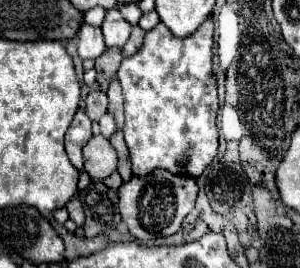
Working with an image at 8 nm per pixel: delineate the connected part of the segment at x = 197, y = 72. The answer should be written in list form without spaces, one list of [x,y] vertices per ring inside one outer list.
[[[212,18],[190,38],[176,38],[160,22],[144,34],[138,52],[122,60],[118,70],[126,106],[126,124],[122,132],[134,176],[146,176],[162,168],[178,176],[198,178],[214,160],[219,148],[219,98],[212,70],[212,36]]]

